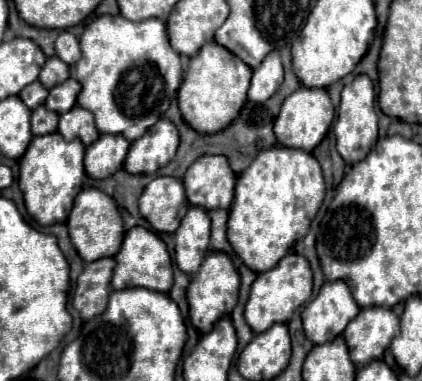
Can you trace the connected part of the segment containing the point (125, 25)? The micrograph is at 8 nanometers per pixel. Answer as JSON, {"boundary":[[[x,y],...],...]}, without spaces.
{"boundary":[[[100,16],[94,18],[84,34],[80,36],[82,58],[74,68],[74,78],[82,84],[78,94],[78,104],[88,108],[96,118],[96,128],[102,134],[122,134],[128,142],[138,140],[152,124],[156,124],[168,110],[170,100],[176,96],[182,82],[180,56],[172,50],[166,34],[166,24],[158,18],[148,18],[142,22],[130,22],[124,16]]]}

